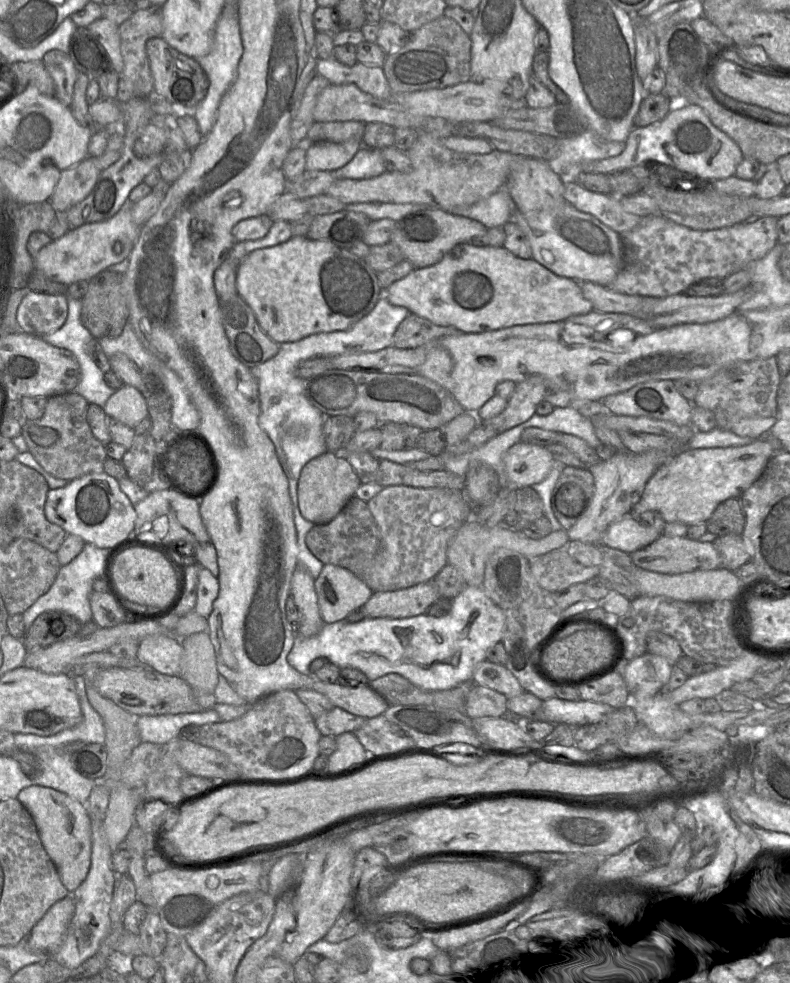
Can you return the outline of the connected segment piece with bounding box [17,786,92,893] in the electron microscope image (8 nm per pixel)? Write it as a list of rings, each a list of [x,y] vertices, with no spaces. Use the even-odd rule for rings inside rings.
[[[30,786],[17,796],[36,825],[41,843],[56,866],[62,884],[74,892],[86,879],[91,866],[91,819],[86,805],[52,788]]]

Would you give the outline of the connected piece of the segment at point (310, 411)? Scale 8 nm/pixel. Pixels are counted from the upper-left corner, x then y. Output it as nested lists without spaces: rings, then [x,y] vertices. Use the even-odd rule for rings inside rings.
[[[382,295],[372,311],[348,329],[321,332],[295,342],[279,343],[279,351],[274,357],[251,368],[251,372],[258,383],[259,426],[273,443],[279,463],[288,480],[288,490],[293,506],[293,520],[296,529],[298,565],[305,568],[313,579],[319,575],[324,564],[310,552],[306,545],[306,535],[315,524],[303,518],[298,509],[297,485],[304,465],[327,451],[323,435],[323,423],[326,415],[312,406],[306,399],[304,395],[304,379],[296,377],[294,369],[299,362],[311,358],[329,358],[339,355],[375,352],[392,346],[393,335],[397,327],[409,314],[411,314],[409,309],[392,305]],[[302,426],[304,426],[305,432],[300,433],[300,427]],[[291,428],[296,429],[298,433],[290,432],[289,429]]]

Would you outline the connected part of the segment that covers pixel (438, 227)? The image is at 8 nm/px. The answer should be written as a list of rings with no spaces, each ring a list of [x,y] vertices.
[[[429,208],[409,214],[396,222],[390,243],[396,245],[404,256],[416,268],[425,268],[439,262],[456,246],[468,243],[488,230],[480,222],[445,212],[439,208]]]

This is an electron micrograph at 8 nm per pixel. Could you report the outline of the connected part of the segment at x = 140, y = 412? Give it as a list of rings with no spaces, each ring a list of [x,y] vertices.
[[[129,385],[116,390],[106,401],[103,410],[108,417],[133,429],[148,417],[145,398],[138,389]]]

